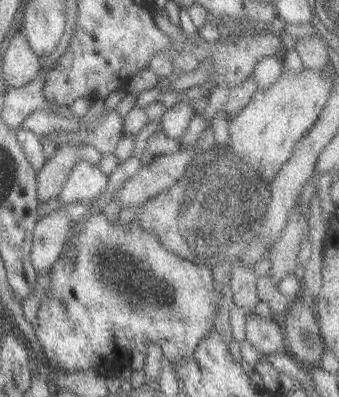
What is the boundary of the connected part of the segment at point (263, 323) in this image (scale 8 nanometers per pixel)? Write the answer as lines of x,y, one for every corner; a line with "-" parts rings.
248,314
244,326
244,340
257,352
266,355
276,355
282,353
282,350
286,352
279,318

